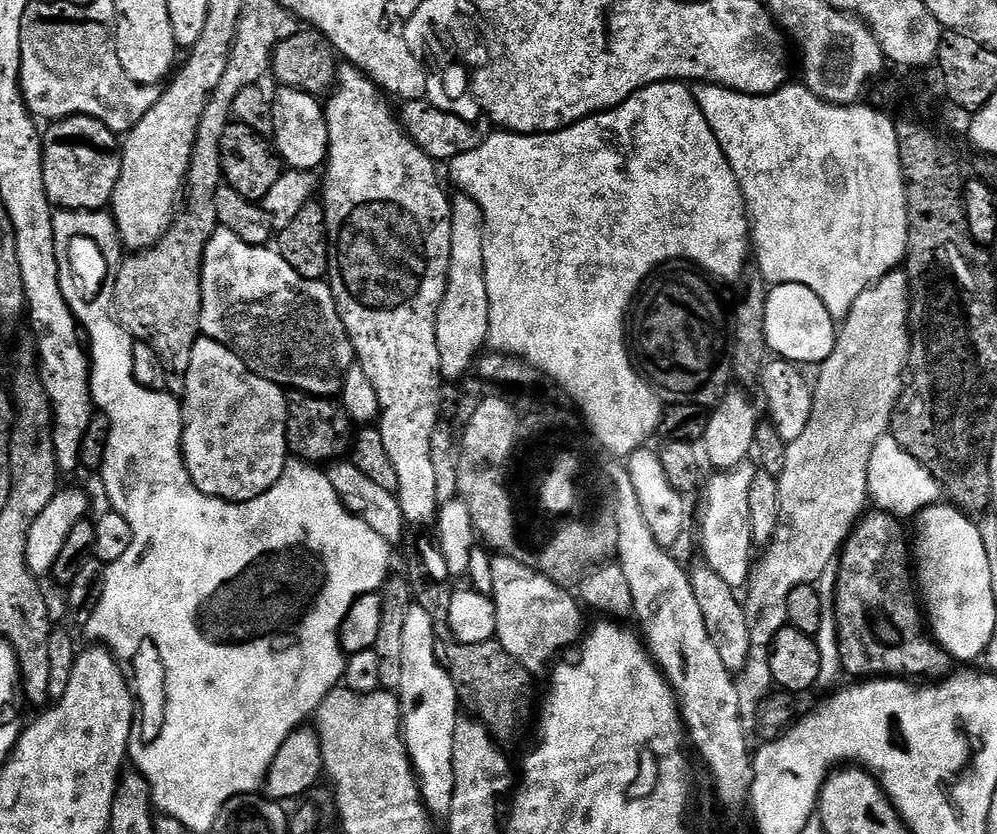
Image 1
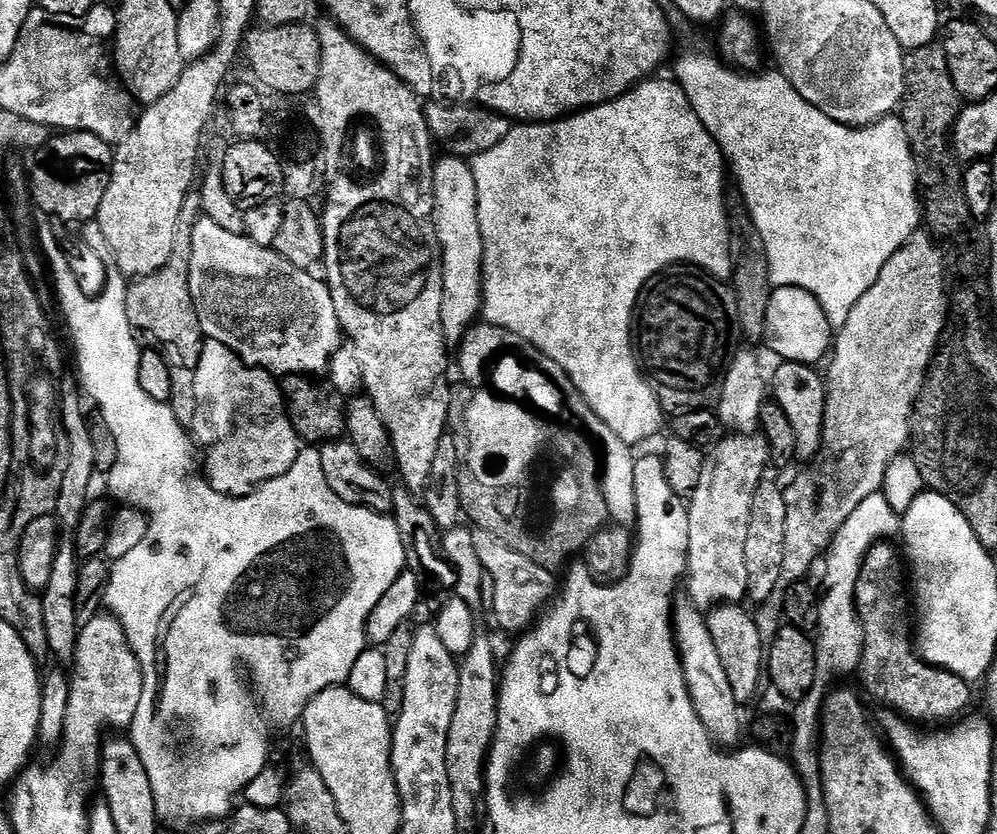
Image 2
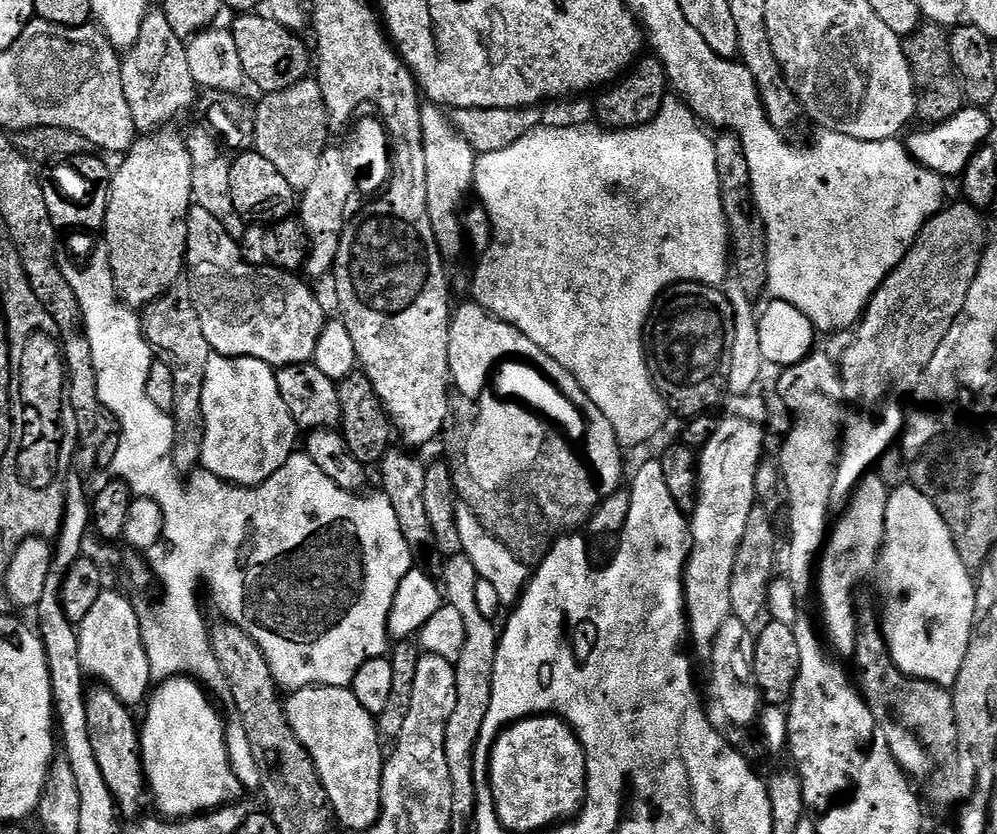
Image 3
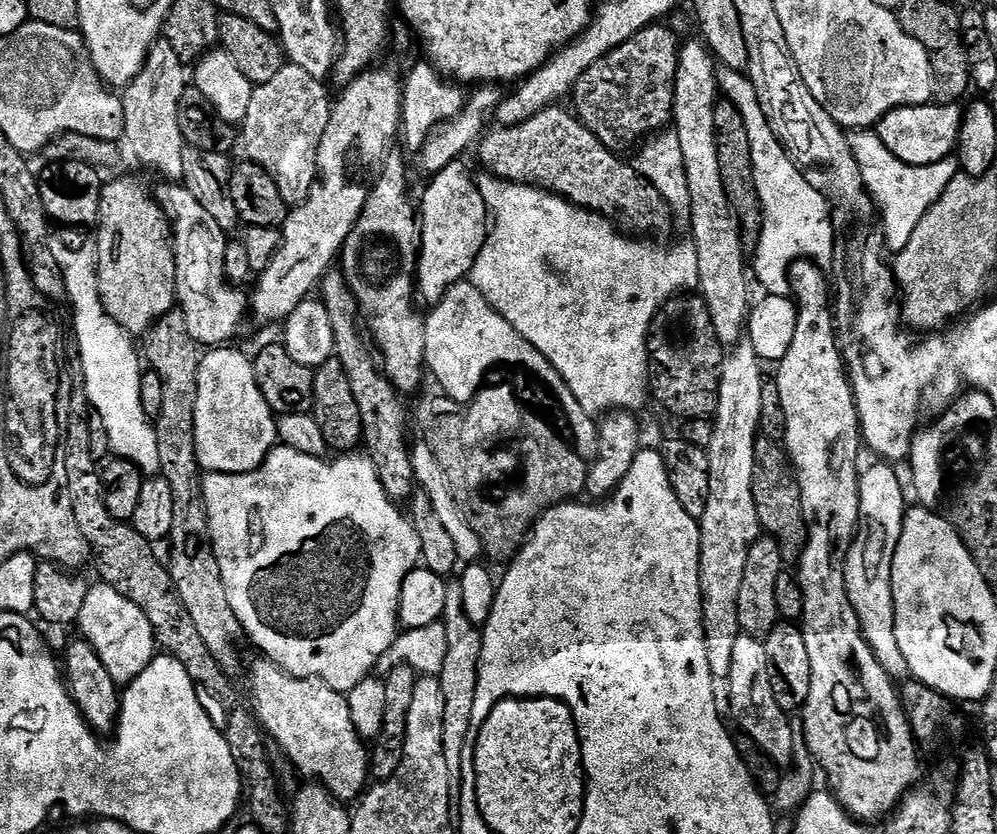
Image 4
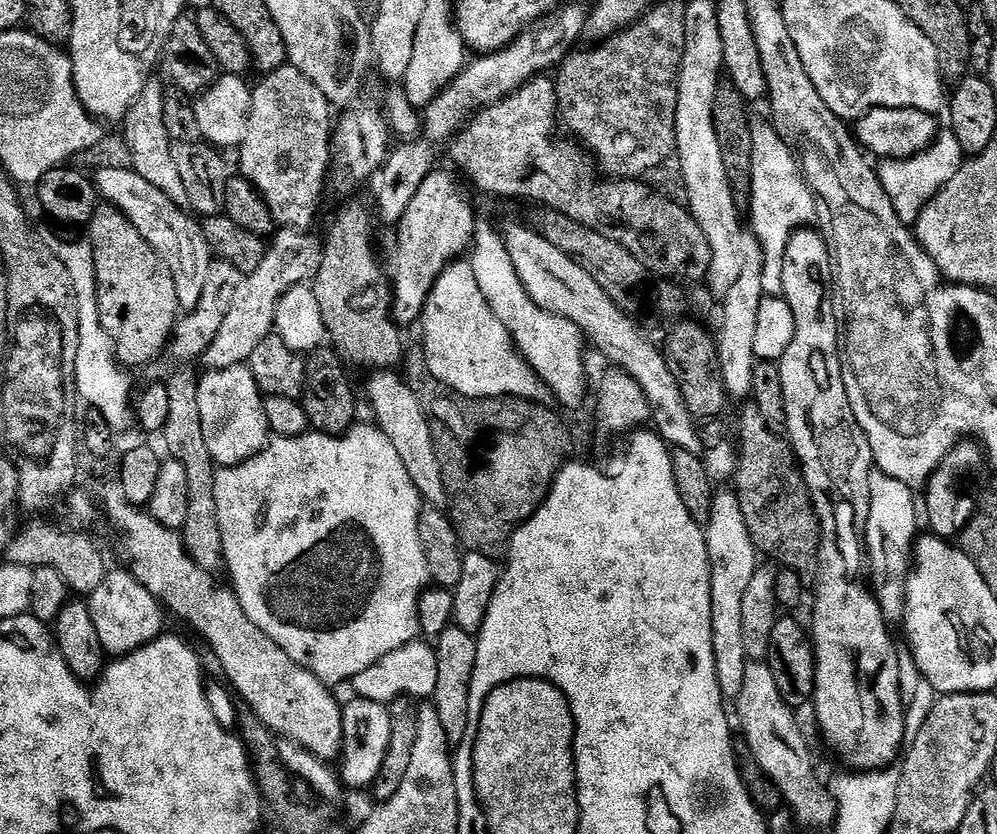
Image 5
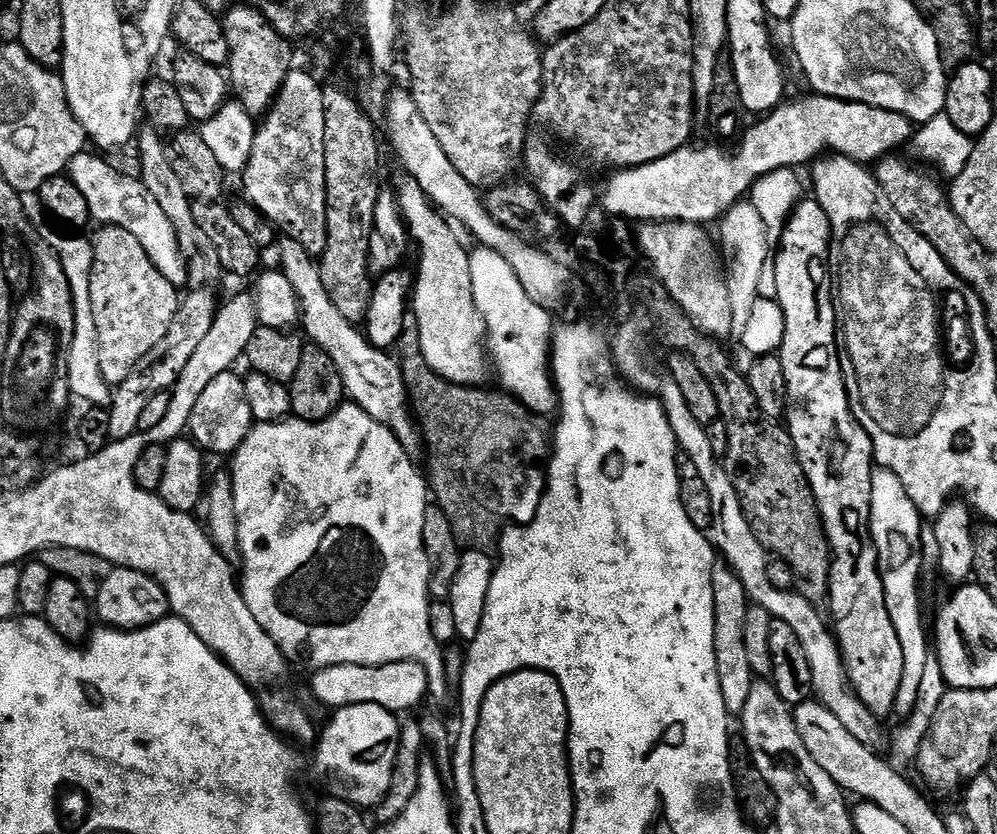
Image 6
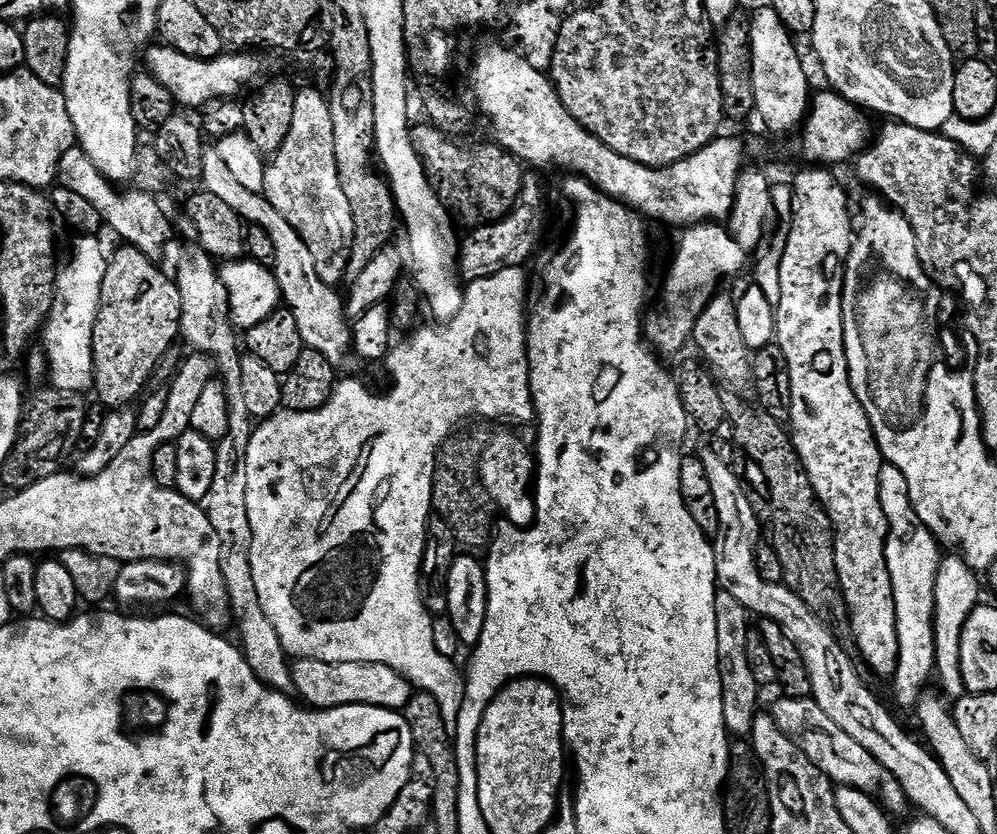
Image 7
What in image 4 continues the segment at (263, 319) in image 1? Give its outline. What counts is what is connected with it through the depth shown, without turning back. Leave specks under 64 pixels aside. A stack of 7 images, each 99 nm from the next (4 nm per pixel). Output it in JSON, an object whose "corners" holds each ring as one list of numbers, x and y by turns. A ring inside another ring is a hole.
{"corners":[[164,182,160,189,155,189,156,203,164,210,172,225,172,246,176,249,176,298,179,311,186,314,186,324,190,326,190,334,201,346,224,346,240,332,244,324,244,315,249,315,250,300,243,296,241,289,233,281,229,280,228,272,224,269,226,262,226,246,229,237,226,229,218,226,210,213,198,203,198,198,190,194,180,182]]}

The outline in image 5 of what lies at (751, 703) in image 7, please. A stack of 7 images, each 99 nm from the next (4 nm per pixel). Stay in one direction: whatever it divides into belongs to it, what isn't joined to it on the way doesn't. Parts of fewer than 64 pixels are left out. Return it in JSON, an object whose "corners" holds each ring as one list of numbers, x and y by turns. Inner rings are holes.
{"corners":[[717,491,713,495,706,539,710,566,714,670,718,674,718,686,725,701,735,702,738,694,742,694,742,681,746,675,746,666,750,663,742,639,742,602,746,589,750,587,750,578,754,578,758,567,758,553,750,538,750,530,746,530,746,518,742,518,742,506,738,506,735,491]]}

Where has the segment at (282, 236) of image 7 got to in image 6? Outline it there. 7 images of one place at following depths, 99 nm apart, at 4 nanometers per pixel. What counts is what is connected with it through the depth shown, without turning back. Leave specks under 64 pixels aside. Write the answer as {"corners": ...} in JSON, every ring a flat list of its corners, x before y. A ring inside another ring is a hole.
{"corners":[[287,238,279,241,279,248,280,260,284,263,282,271,293,286,299,311,302,313,302,327,304,326,305,332,303,335,315,347,330,354,330,362,338,366,338,374,344,383,347,399,366,410,370,418,389,428,405,452,416,454,419,448,421,451,422,432,410,407,410,384,406,376,404,380,404,372,400,369,399,362,390,356,392,354,374,347,355,323,342,318,342,314,335,309,334,302,330,302,330,296,326,294,326,286,322,286,319,263,309,252,302,250,298,242]]}

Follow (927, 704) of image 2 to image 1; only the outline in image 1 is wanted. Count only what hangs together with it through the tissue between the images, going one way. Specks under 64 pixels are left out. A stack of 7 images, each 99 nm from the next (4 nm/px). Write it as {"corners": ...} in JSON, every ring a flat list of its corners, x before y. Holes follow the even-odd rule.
{"corners":[[872,510,860,517,857,525,853,528,851,535,845,541,842,553,838,558,838,575,836,577,836,598,834,607,836,609,836,634,840,638,840,667,845,673,848,672,852,678,919,678,924,682,935,682,951,676,954,671,952,655,940,647,932,639,929,629,926,627,926,616,922,611,921,601,918,599,918,588,914,583,914,568,910,563,910,536,904,533,904,528,897,517,888,512]]}

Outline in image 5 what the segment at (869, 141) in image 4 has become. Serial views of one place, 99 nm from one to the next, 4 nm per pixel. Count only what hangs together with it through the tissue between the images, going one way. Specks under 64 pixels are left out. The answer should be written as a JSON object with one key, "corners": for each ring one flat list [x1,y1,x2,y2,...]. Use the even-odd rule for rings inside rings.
{"corners":[[944,130,937,135,936,140,924,152,919,152,908,160,881,159,878,164,878,175,898,218,906,225,915,225,922,210,933,200,954,174,964,164,966,157,962,146,958,146,958,138,950,130]]}

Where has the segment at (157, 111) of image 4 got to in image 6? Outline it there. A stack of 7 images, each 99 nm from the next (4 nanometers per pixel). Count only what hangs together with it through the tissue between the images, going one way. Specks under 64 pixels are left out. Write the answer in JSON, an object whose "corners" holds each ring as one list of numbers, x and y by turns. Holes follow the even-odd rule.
{"corners":[[144,126,139,129,138,144,139,140,138,155,142,162,142,180,146,190,150,190,150,198,154,198,154,202,158,202,158,206,162,206,166,218,170,218,170,224,176,230,178,244,188,262,189,281,196,286,212,286,210,284,222,276,218,254,214,251,209,236,198,227,198,222,194,220,194,210,192,209,194,201,186,194,174,166,170,166,170,154,166,147,165,137,157,129]]}

